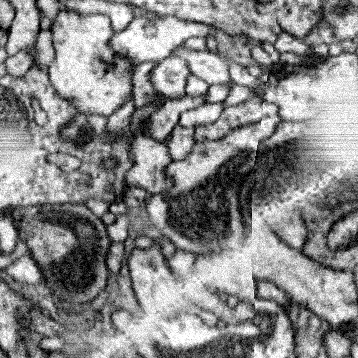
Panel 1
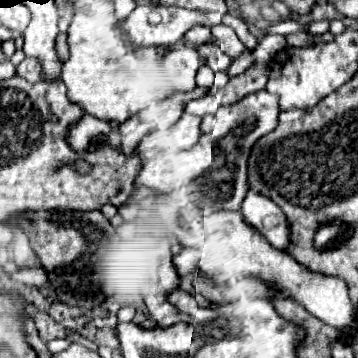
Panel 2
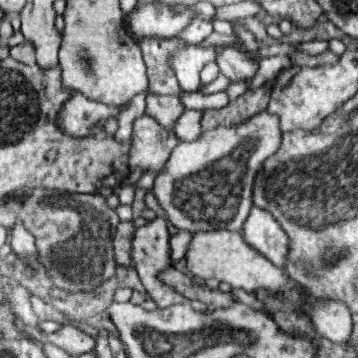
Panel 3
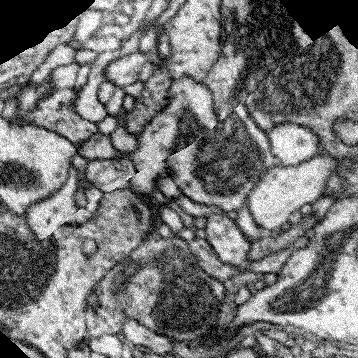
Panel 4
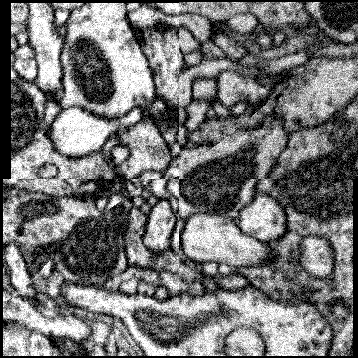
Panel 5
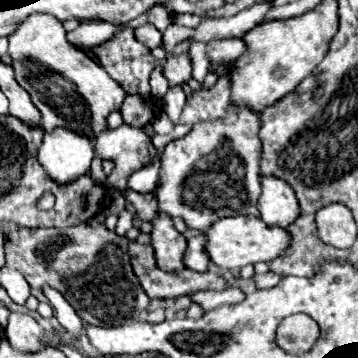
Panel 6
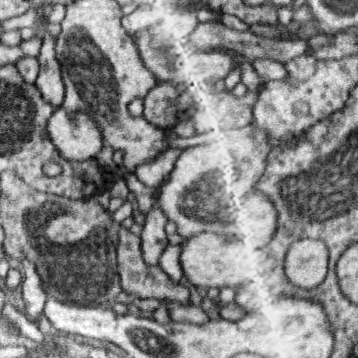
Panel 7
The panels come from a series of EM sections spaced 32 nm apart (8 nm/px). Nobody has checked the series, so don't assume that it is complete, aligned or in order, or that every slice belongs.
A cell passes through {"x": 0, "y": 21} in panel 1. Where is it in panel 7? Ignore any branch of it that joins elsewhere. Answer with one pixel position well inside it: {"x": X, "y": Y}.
{"x": 5, "y": 4}

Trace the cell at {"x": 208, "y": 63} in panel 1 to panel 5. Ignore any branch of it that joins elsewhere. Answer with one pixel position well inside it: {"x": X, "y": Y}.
{"x": 231, "y": 88}

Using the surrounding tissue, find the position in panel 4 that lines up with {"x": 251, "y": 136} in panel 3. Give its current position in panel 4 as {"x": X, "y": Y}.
{"x": 181, "y": 104}

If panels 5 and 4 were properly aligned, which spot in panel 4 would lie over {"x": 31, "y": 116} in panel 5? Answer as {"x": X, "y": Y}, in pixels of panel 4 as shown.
{"x": 11, "y": 244}

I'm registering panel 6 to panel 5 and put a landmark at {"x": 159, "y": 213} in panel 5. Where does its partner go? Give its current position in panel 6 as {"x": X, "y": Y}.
{"x": 162, "y": 238}

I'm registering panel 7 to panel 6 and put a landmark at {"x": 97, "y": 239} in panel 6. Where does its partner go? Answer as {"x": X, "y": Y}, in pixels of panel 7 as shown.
{"x": 94, "y": 216}

